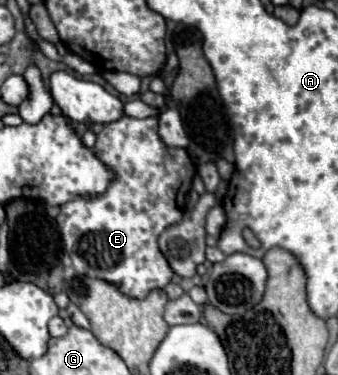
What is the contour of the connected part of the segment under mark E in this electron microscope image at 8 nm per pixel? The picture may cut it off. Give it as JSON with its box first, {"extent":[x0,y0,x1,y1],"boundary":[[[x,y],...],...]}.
{"extent":[57,117,195,299],"boundary":[[[123,117],[115,123],[105,125],[103,131],[97,135],[93,153],[113,171],[113,179],[105,193],[97,197],[77,195],[73,201],[61,205],[57,225],[65,243],[65,251],[71,255],[77,275],[103,279],[115,285],[127,297],[143,299],[151,289],[163,289],[173,279],[173,271],[159,251],[157,237],[163,233],[165,227],[177,223],[183,217],[183,201],[177,197],[179,183],[191,183],[195,175],[195,165],[185,149],[167,147],[159,139],[157,117]]]}

